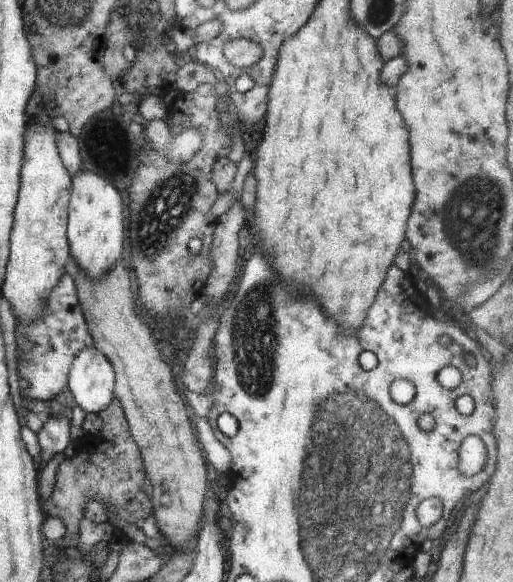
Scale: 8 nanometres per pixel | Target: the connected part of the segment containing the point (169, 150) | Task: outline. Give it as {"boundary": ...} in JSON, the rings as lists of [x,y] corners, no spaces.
{"boundary":[[[152,120],[145,123],[145,128],[143,137],[152,142],[154,150],[176,162],[188,162],[202,146],[202,134],[198,129],[182,129],[173,134],[164,120]]]}

